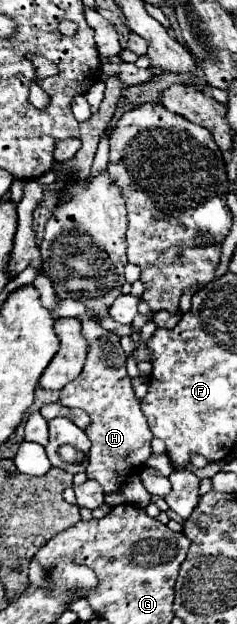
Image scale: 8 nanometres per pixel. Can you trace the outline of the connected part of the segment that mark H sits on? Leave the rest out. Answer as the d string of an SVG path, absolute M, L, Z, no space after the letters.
M43 273L37 275L33 285L39 289L41 303L49 307L55 319L73 317L73 319L79 319L83 325L83 337L89 343L87 361L85 361L83 373L67 387L61 389L59 401L65 407L81 407L91 417L91 423L85 429L85 435L91 439L89 467L85 473L89 479L97 481L103 487L103 493L117 493L127 481L127 477L137 473L139 467L143 467L145 461L151 457L151 439L153 439L147 419L139 409L139 399L133 393L131 377L127 375L127 367L125 367L127 355L121 349L119 335L107 333L101 327L101 323L97 323L89 315L89 309L79 301L59 299L49 279Z

